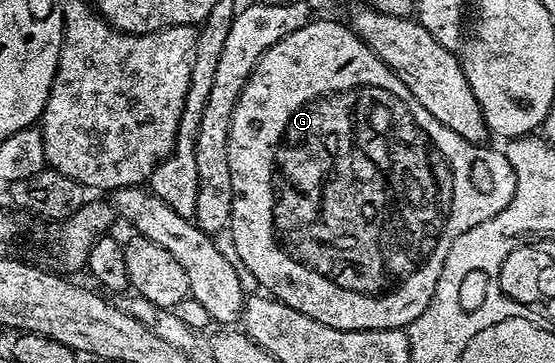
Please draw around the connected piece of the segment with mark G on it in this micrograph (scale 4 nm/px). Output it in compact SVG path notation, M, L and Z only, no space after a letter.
M321 19L316 23L317 20L312 25L283 37L281 42L276 43L271 49L267 49L267 53L263 53L263 57L257 62L257 67L251 73L251 77L235 105L235 113L229 130L229 140L227 141L227 161L231 165L231 177L233 178L234 197L231 228L235 235L236 250L243 257L247 269L251 269L251 273L258 278L260 286L272 298L277 299L280 303L286 303L291 309L295 309L323 325L331 325L331 329L343 329L344 331L378 331L379 329L391 329L392 327L405 329L420 317L423 309L427 309L427 305L435 293L435 285L439 285L439 273L443 273L443 261L447 261L447 249L451 249L451 245L457 240L457 237L467 233L467 229L475 229L475 225L483 225L483 221L487 221L491 217L503 213L503 209L507 209L507 205L517 188L515 173L507 161L504 150L497 149L489 155L488 146L467 145L465 140L458 139L454 131L449 131L447 125L434 123L433 118L427 115L422 107L418 107L417 102L412 99L411 89L407 89L407 85L403 85L399 81L399 77L393 74L392 69L387 67L384 61L377 58L377 54L370 51L368 45L353 33L352 26L337 27L337 23L333 19Z

